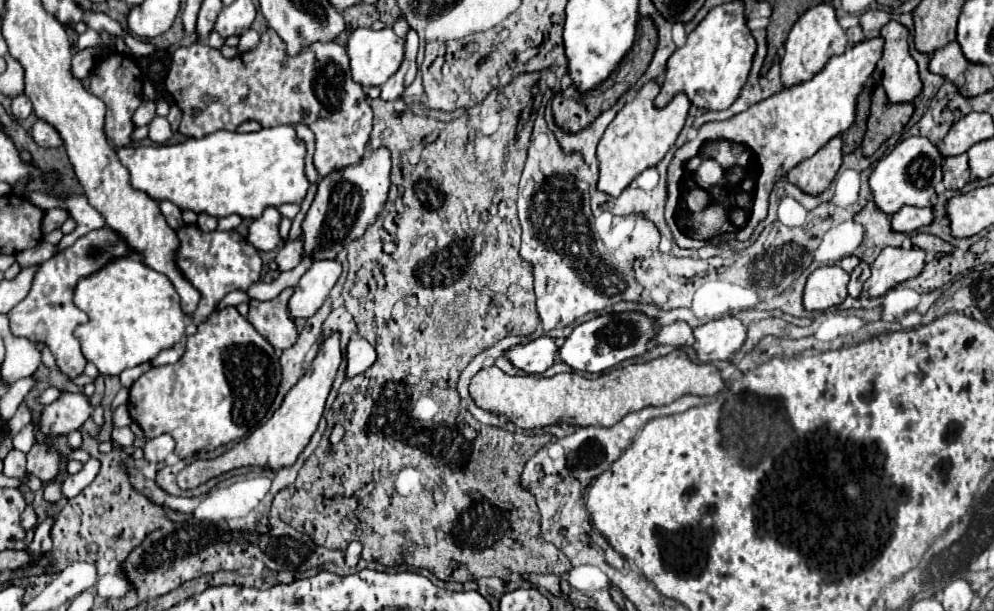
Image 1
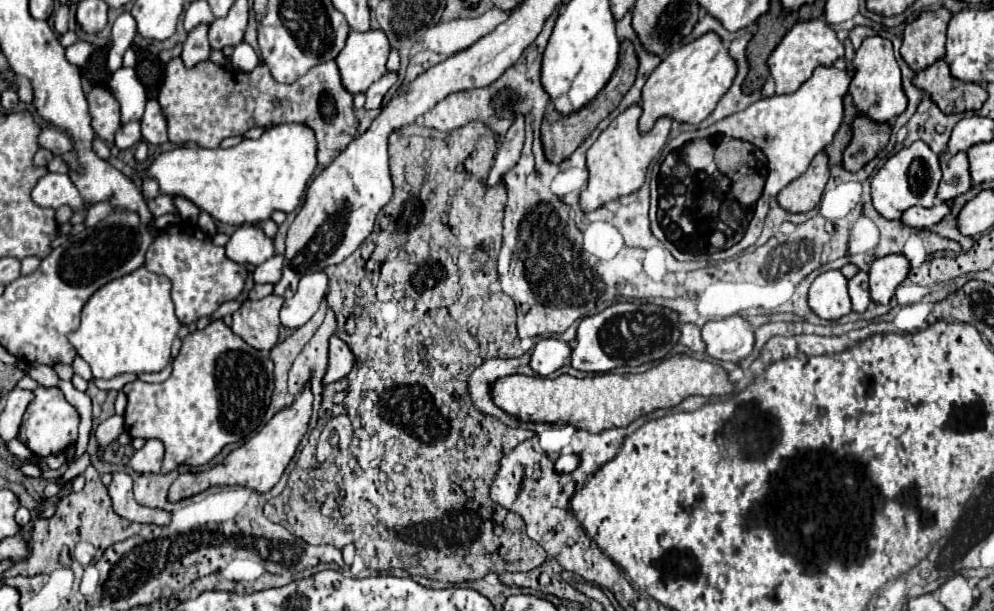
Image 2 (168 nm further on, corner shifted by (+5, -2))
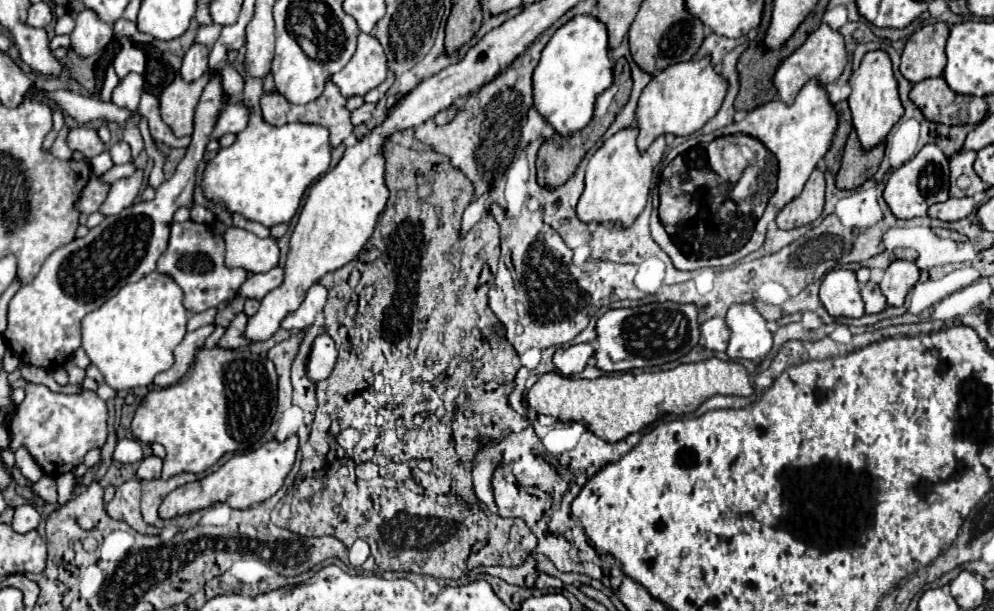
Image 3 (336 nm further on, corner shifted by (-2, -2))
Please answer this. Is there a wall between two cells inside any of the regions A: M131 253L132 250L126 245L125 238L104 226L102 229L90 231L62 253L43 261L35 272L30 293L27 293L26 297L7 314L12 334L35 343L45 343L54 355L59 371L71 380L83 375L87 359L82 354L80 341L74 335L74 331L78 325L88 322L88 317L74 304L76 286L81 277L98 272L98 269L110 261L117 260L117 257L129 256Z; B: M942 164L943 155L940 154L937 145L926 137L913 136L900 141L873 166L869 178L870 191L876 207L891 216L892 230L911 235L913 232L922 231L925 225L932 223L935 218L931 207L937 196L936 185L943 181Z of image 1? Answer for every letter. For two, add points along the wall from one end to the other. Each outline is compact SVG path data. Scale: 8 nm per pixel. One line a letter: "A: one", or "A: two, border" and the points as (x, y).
A: one
B: two, border (930, 208), (904, 205), (890, 215)

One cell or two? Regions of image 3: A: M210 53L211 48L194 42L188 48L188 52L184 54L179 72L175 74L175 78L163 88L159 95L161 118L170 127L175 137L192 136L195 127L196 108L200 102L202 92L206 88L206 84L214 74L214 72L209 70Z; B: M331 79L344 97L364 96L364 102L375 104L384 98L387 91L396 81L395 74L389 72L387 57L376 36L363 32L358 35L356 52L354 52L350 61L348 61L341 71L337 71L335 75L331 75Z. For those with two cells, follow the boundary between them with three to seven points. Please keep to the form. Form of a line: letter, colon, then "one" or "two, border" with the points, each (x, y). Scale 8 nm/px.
A: two, border (209, 70), (206, 70), (198, 78), (189, 81), (186, 81), (178, 72)
B: two, border (389, 72), (384, 80), (363, 95)

